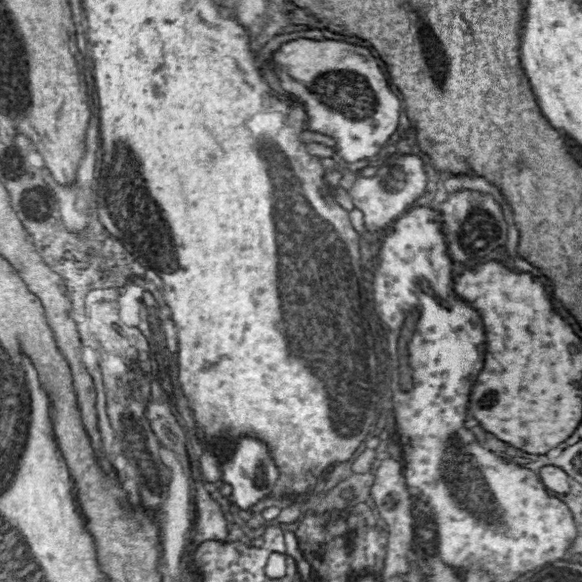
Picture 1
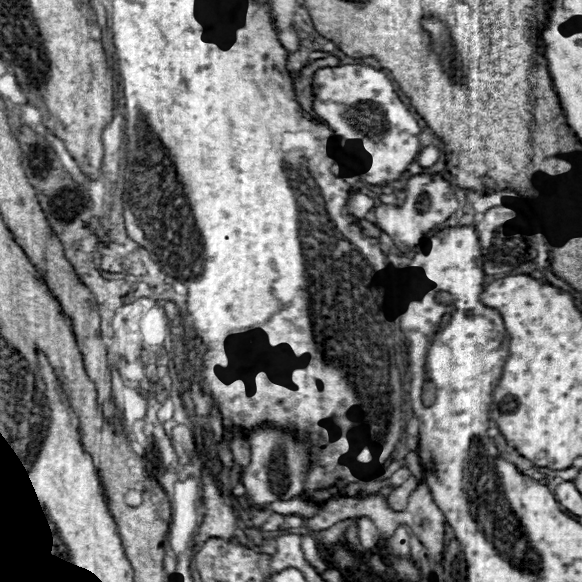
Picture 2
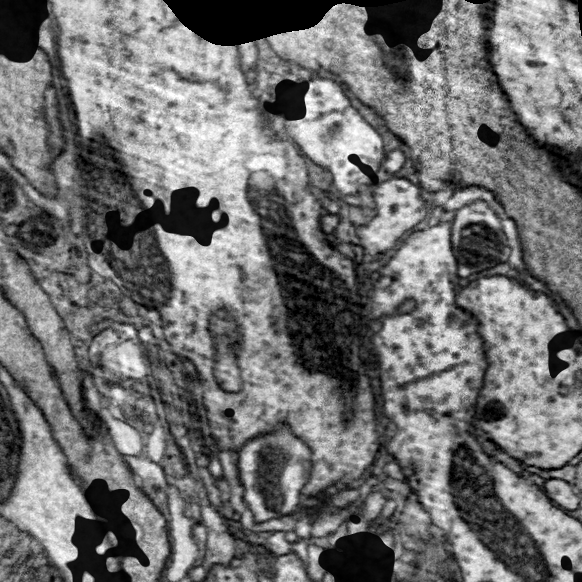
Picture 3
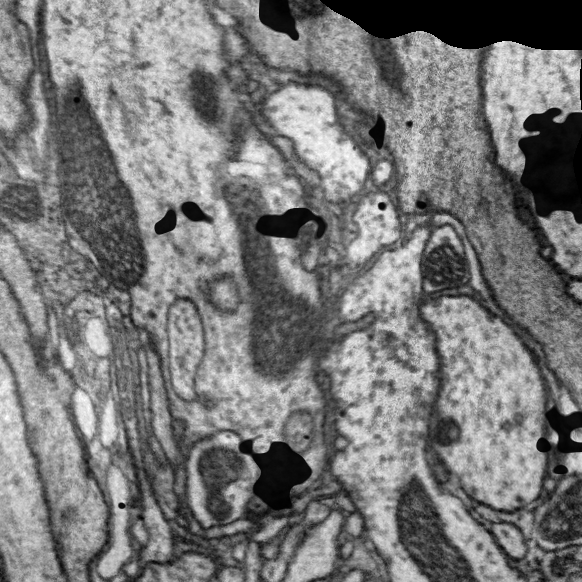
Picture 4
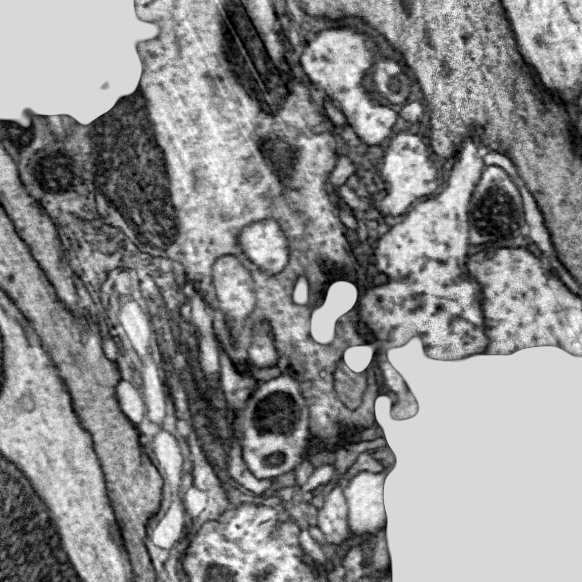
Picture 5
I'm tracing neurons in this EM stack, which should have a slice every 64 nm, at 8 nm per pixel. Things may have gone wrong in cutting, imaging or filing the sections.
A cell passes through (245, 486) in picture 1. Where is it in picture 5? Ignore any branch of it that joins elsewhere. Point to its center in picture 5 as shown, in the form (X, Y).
(276, 427)

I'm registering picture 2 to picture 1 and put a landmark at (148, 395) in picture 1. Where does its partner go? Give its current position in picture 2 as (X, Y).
(166, 405)

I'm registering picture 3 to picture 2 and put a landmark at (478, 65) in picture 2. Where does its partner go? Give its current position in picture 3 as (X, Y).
(432, 86)

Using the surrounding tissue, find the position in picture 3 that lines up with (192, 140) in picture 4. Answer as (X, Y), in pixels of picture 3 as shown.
(215, 139)

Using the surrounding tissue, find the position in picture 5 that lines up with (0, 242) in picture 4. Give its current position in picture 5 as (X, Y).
(29, 221)

